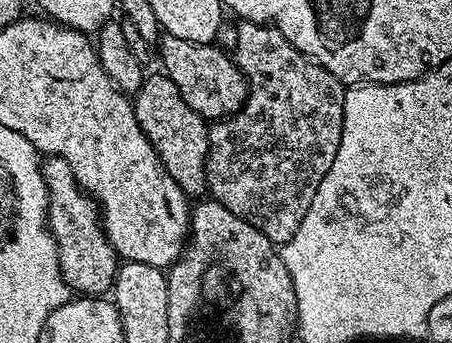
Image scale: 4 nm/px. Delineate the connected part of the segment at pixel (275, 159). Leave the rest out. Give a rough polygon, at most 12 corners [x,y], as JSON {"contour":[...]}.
{"contour":[[242,21],[246,103],[206,186],[275,245],[336,161],[347,88]]}

